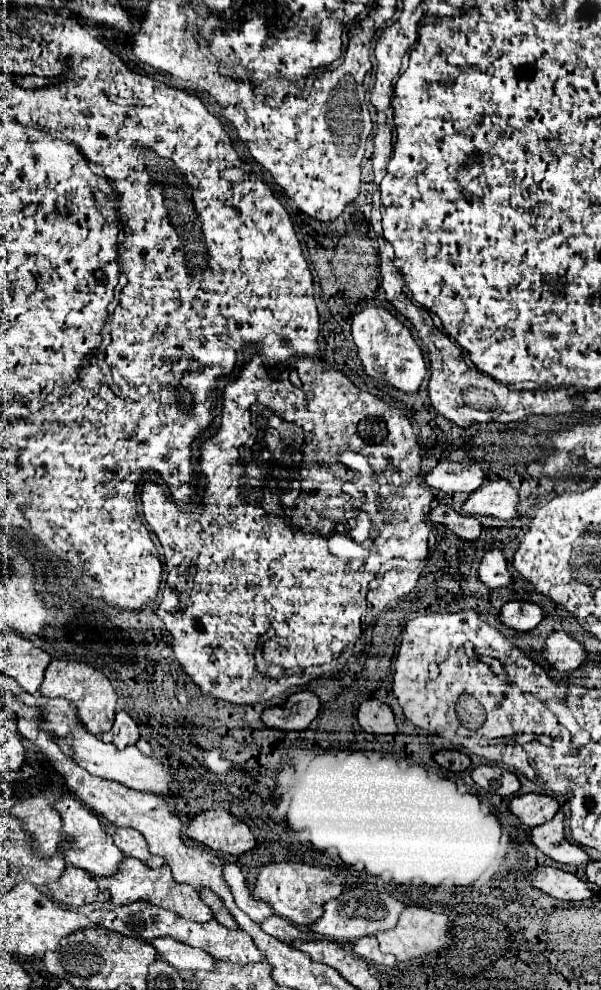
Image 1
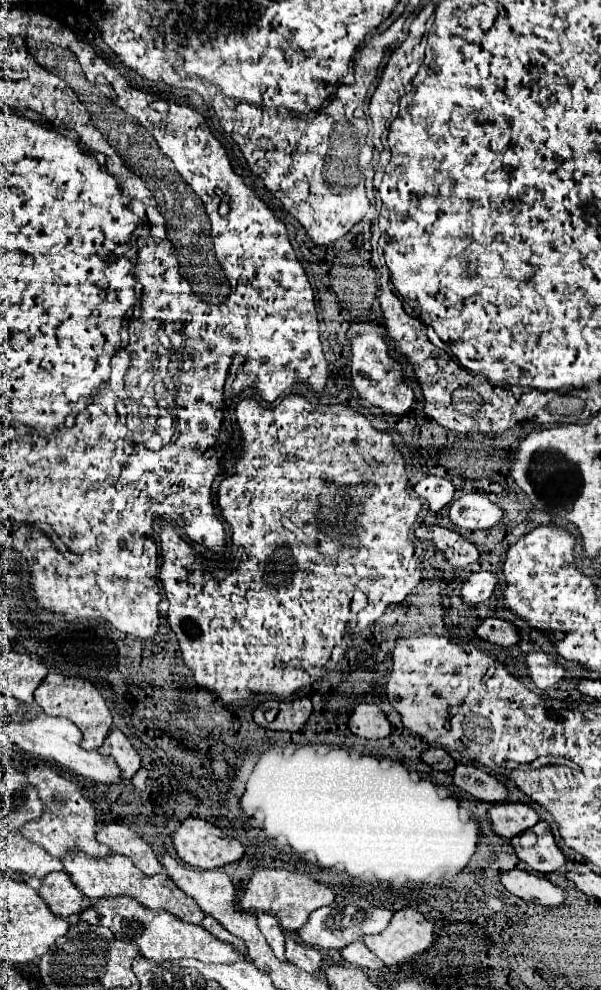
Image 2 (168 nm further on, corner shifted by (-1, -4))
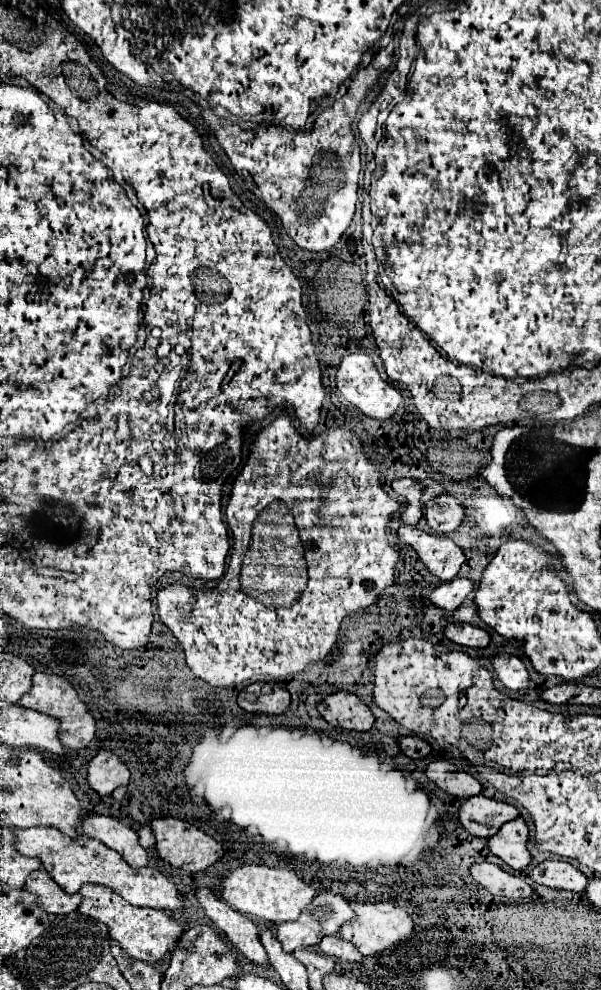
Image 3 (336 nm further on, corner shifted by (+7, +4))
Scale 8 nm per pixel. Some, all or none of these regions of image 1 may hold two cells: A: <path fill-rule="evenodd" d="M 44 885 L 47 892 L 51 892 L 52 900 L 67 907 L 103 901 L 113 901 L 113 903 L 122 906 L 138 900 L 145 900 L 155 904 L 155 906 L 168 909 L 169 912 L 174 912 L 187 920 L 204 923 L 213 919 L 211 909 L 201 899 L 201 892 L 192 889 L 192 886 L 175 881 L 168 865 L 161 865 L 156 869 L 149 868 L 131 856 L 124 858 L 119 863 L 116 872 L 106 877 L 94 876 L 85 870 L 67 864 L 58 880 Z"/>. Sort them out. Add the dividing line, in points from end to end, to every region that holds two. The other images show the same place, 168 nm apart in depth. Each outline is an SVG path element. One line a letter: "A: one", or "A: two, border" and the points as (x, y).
A: two, border (94, 876), (93, 879), (97, 887), (106, 890), (110, 900)

